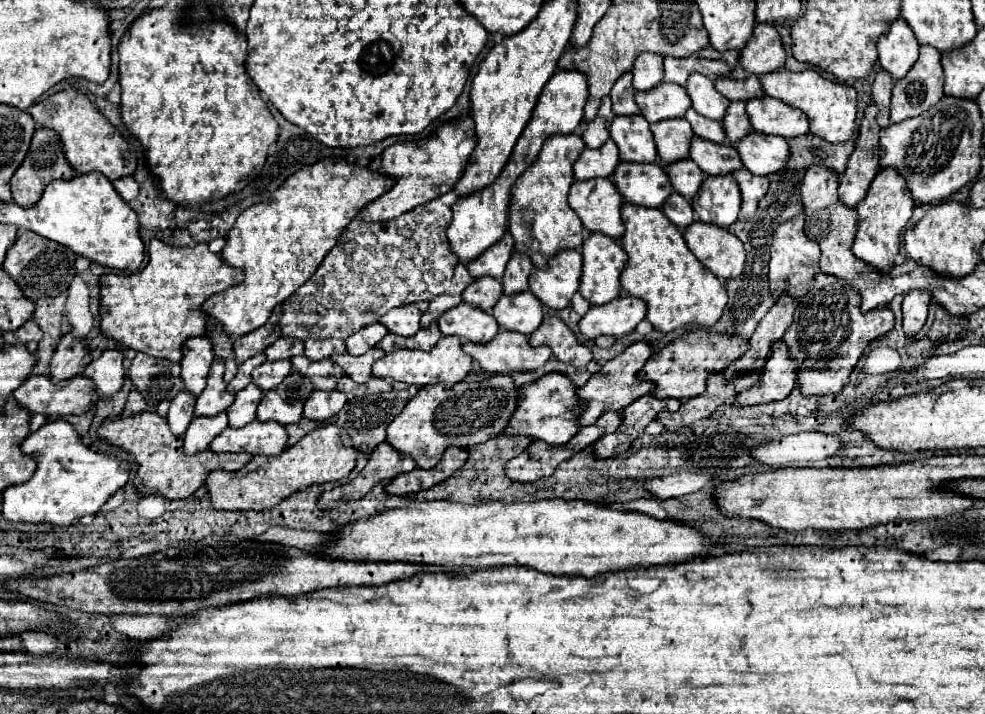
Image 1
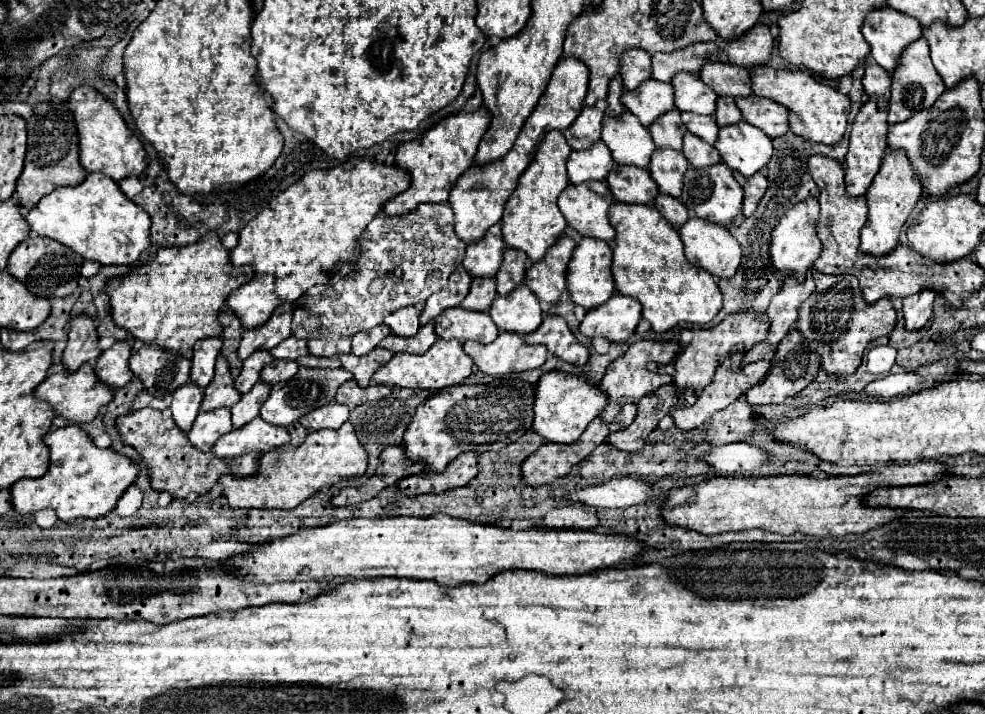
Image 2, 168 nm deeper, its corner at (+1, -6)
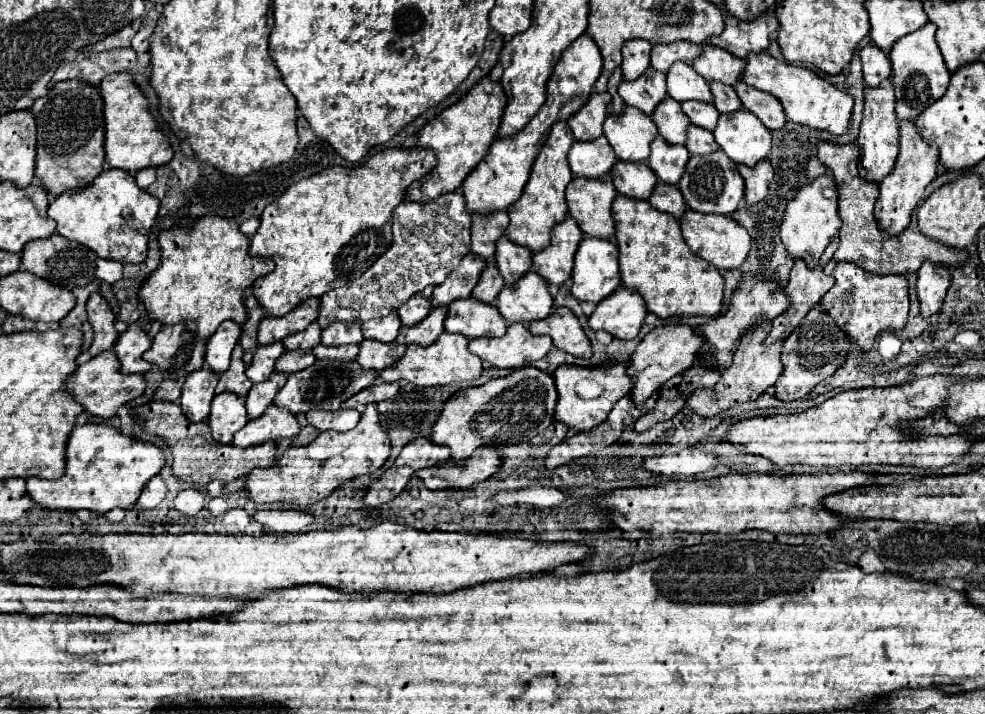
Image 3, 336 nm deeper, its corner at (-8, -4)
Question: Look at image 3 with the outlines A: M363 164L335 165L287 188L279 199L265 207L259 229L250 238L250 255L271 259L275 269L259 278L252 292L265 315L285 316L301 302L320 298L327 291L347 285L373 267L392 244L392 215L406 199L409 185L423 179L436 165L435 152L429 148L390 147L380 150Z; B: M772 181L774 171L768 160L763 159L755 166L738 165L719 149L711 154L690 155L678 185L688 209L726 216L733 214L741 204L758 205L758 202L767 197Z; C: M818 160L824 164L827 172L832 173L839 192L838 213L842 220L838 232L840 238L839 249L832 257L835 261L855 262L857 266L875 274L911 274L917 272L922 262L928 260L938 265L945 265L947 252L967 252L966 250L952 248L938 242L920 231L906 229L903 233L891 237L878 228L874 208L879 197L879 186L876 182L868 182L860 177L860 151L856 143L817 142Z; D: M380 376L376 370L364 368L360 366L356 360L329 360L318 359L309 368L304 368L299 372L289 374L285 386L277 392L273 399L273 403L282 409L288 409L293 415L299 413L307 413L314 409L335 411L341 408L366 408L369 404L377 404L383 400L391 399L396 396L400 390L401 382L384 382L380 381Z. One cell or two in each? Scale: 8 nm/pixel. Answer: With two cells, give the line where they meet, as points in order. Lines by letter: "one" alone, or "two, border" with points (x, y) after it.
A: one
B: two, border (738, 165), (738, 172), (744, 186), (743, 203)
C: one
D: two, border (379, 380), (352, 395), (343, 404), (344, 406)

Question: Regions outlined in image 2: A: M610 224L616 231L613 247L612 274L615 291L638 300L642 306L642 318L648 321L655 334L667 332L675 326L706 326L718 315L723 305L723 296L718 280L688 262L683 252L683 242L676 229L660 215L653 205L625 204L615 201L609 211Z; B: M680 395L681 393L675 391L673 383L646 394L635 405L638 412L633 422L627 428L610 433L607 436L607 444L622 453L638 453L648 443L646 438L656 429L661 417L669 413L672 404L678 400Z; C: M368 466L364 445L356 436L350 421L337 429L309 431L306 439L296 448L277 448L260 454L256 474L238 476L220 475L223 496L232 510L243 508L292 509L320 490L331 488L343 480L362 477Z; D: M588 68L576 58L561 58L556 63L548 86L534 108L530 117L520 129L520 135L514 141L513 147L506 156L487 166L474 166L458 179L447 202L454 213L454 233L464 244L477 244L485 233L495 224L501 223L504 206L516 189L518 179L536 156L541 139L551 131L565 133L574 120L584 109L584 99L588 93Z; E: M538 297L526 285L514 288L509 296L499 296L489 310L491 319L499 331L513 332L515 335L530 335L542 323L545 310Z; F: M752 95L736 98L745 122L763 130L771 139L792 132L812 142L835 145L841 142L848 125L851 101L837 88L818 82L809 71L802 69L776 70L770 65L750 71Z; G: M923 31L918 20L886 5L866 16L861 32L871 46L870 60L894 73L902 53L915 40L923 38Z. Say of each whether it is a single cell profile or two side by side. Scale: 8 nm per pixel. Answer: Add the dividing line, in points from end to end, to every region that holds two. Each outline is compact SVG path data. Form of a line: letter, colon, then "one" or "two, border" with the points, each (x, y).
A: one
B: one
C: one
D: one
E: one
F: two, border (752, 93), (773, 99), (787, 107), (790, 112), (788, 118), (791, 130)
G: one

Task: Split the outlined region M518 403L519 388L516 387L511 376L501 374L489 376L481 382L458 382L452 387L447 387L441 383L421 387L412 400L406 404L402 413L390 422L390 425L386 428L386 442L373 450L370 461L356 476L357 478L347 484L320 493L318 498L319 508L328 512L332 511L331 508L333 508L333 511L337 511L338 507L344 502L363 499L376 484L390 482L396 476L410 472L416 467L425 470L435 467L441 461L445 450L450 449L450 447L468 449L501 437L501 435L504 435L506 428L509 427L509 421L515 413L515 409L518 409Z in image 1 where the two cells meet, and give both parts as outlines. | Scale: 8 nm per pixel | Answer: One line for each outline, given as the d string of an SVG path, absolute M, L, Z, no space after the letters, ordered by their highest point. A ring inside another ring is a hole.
M507 375L489 376L481 382L462 381L452 387L441 383L423 386L390 422L386 441L403 457L413 458L417 467L429 470L450 447L468 449L504 435L518 403L519 388Z
M387 441L377 446L371 453L370 461L361 470L357 478L347 484L320 493L318 506L323 511L337 511L338 507L349 500L363 499L376 484L390 482L400 474L410 472L417 467L413 458L403 457L396 447Z

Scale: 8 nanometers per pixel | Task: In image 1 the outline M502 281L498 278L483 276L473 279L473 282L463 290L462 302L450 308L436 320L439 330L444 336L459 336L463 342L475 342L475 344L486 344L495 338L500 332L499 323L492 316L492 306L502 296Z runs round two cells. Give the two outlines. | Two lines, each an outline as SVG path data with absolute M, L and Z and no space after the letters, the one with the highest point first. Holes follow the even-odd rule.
M483 276L473 279L473 282L463 290L462 301L490 313L492 306L495 306L502 294L500 279Z
M461 302L436 320L444 336L459 336L463 342L486 344L500 332L499 323L492 313Z

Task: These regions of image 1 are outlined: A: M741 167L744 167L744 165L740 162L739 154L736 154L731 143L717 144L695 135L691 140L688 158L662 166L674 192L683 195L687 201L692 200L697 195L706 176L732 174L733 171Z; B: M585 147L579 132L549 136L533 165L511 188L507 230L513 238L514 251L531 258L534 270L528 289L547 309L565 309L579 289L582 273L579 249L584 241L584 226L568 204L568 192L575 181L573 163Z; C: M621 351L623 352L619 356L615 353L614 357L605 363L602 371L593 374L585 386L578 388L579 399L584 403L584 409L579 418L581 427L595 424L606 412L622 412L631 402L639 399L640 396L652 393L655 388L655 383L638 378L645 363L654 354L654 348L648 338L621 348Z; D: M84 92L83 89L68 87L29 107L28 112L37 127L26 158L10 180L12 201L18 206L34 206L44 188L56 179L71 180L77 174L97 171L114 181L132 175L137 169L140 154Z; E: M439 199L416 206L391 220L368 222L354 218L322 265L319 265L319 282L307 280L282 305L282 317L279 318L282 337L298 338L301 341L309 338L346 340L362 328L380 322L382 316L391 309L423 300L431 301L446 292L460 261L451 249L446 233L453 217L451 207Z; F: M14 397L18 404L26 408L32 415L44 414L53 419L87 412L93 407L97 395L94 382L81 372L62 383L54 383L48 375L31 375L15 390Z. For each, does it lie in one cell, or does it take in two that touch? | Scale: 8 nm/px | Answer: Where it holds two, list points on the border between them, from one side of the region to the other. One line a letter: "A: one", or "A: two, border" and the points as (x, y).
A: two, border (688, 156), (697, 166), (706, 175)
B: two, border (578, 250), (576, 248), (561, 249), (546, 262), (545, 267), (534, 267)
C: one
D: two, border (37, 126), (45, 126), (54, 131), (62, 143), (62, 150), (66, 160), (77, 173)
E: one
F: one

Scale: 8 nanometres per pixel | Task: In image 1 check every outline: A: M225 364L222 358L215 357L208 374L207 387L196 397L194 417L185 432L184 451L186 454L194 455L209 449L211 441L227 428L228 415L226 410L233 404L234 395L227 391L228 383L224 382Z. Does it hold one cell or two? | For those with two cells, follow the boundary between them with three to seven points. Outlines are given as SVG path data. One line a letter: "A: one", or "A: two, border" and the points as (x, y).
A: two, border (225, 411), (223, 410), (210, 416), (199, 415), (194, 417)

